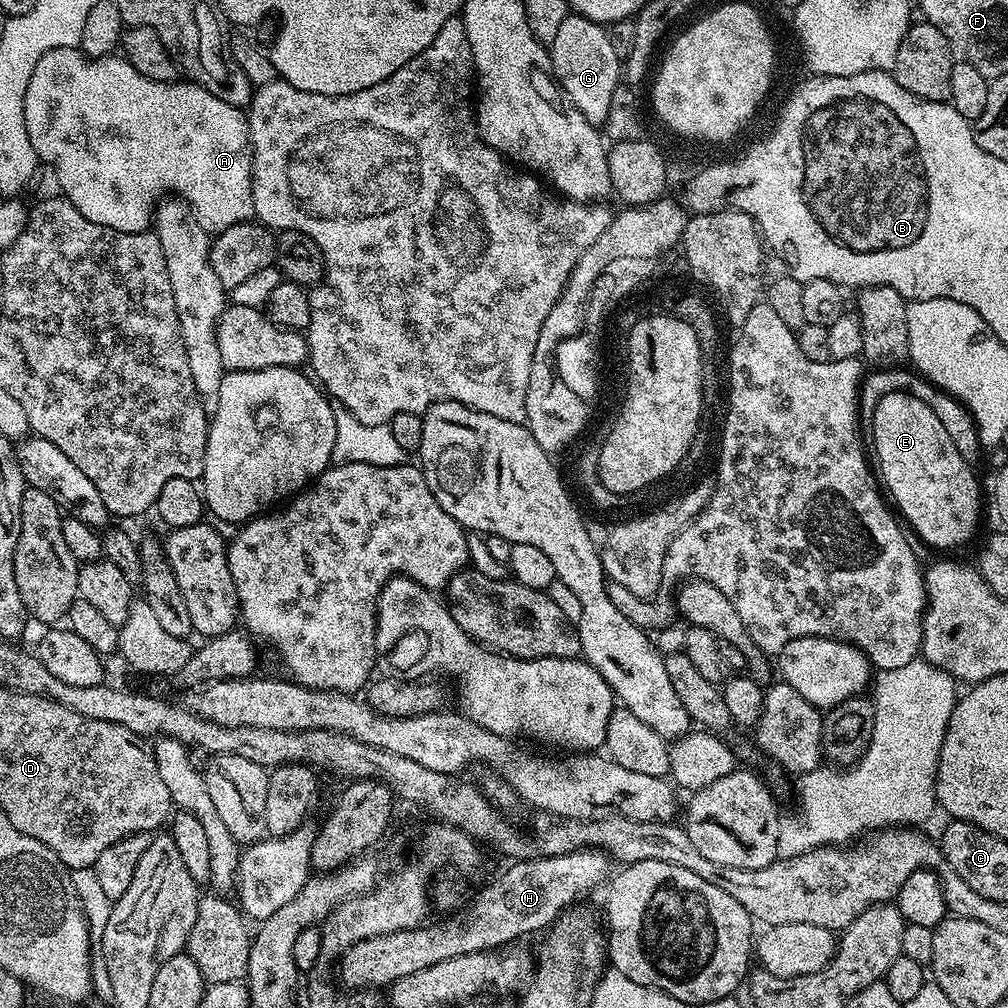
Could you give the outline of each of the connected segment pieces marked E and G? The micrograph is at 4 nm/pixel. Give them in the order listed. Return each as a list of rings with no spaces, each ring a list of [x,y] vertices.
[[[909,392],[886,394],[874,410],[870,431],[870,448],[876,451],[880,463],[879,479],[886,492],[888,487],[887,495],[890,500],[892,495],[891,503],[898,512],[900,507],[899,515],[906,524],[908,519],[907,527],[936,548],[956,548],[966,543],[980,524],[980,484],[972,473],[973,465],[950,442],[938,414]]]
[[[569,14],[550,45],[550,55],[556,83],[563,88],[570,102],[582,110],[582,118],[591,124],[603,125],[610,110],[610,97],[622,84],[622,60],[610,46],[607,27],[585,16]]]

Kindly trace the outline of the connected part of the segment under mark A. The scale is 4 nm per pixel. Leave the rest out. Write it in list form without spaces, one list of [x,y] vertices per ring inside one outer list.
[[[79,47],[50,50],[38,58],[38,66],[34,66],[34,74],[30,74],[30,86],[26,86],[24,99],[24,117],[26,118],[26,134],[30,134],[30,146],[34,146],[37,161],[52,167],[56,180],[60,183],[59,191],[64,199],[69,200],[78,211],[90,222],[98,222],[98,226],[107,226],[119,232],[146,232],[153,227],[154,213],[157,204],[169,194],[175,194],[192,209],[196,221],[210,234],[225,232],[235,224],[246,224],[254,216],[254,194],[252,193],[252,146],[248,143],[248,118],[241,109],[230,106],[230,102],[222,102],[210,90],[200,87],[195,82],[158,82],[138,74],[134,66],[123,55],[113,54],[93,58],[85,56]]]

